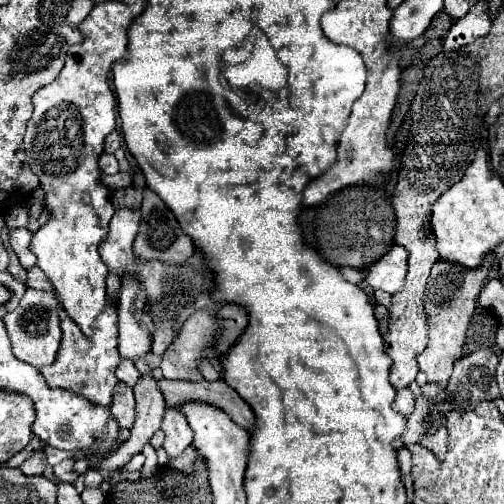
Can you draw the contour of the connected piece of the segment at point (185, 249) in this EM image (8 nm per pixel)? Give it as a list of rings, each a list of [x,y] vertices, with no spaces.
[[[151,189],[143,191],[141,225],[139,225],[139,233],[135,237],[135,249],[133,251],[139,259],[145,259],[145,261],[161,259],[161,261],[167,261],[167,263],[173,263],[173,265],[185,263],[195,253],[195,245],[191,241],[191,237],[183,233],[175,215],[167,209],[167,205]]]

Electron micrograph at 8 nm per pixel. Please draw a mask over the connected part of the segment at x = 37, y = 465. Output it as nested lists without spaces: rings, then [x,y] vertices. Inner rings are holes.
[[[43,449],[33,451],[31,457],[21,463],[19,469],[21,469],[25,475],[39,475],[39,473],[43,473],[43,469],[45,469],[45,451],[43,451]]]

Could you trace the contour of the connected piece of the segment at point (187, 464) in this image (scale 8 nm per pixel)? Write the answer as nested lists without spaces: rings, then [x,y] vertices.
[[[187,447],[181,457],[169,459],[165,465],[167,465],[167,467],[173,467],[173,469],[179,469],[179,471],[185,471],[185,473],[191,473],[191,465],[193,465],[195,457],[197,457],[195,449],[193,449],[193,447]]]

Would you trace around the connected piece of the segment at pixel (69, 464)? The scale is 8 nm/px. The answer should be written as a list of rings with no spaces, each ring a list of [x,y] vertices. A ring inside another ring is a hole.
[[[63,459],[61,463],[57,463],[53,467],[53,471],[55,471],[57,479],[67,481],[67,483],[75,483],[75,479],[77,479],[77,473],[73,471],[73,459]]]

